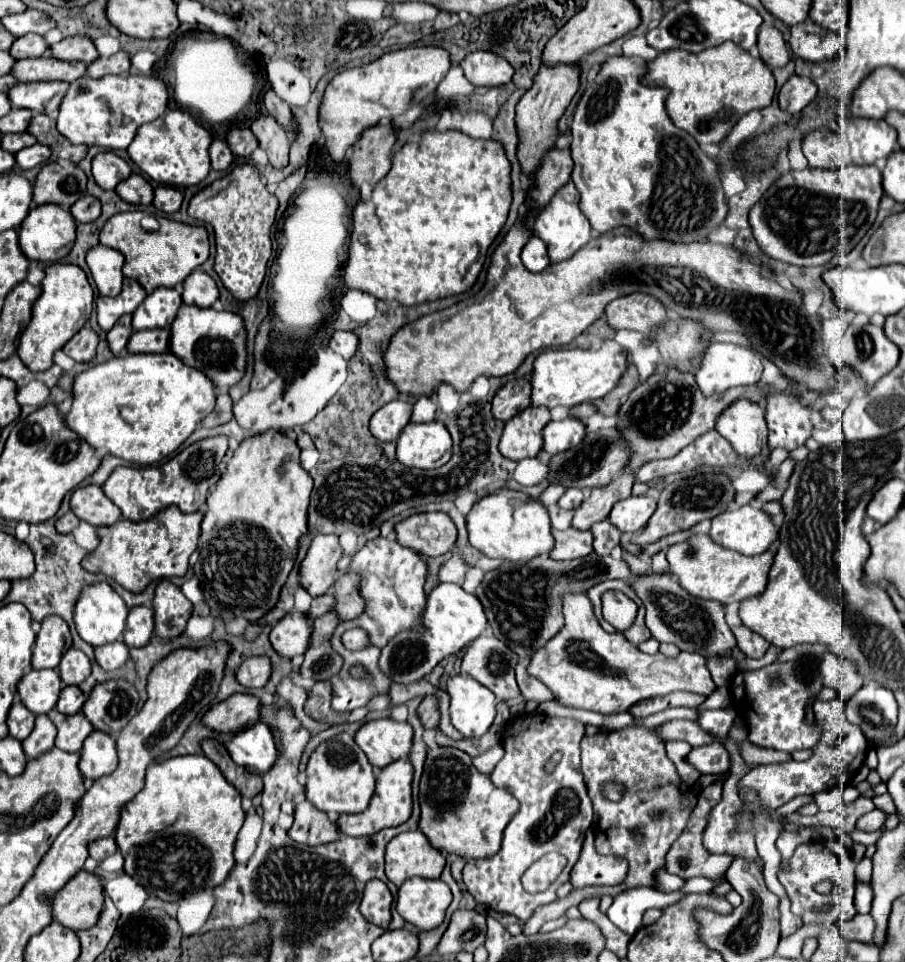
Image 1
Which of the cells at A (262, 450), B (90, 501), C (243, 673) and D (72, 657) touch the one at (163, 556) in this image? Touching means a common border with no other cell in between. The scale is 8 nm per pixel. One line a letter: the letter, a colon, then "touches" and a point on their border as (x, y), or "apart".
A: touches (200, 529)
B: touches (111, 524)
C: apart
D: apart

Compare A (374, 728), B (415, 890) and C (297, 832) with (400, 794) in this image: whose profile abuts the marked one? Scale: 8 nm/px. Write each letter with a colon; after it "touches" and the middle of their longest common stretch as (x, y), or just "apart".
A: touches (391, 762)
B: apart
C: touches (337, 827)

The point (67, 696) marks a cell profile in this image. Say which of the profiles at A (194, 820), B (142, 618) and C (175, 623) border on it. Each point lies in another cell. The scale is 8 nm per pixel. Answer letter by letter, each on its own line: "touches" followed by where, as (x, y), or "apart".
A: apart
B: apart
C: apart

